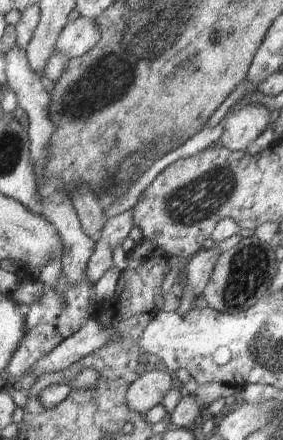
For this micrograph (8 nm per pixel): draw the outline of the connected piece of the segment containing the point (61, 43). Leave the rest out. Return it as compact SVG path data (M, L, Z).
M79 17L68 22L57 39L54 53L62 53L69 60L88 53L98 42L100 36L93 20Z

